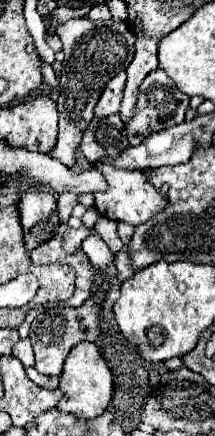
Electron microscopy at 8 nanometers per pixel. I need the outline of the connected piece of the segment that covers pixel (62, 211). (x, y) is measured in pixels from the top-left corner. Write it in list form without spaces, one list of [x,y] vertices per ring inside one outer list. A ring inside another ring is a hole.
[[[65,192],[65,194],[59,196],[59,200],[57,200],[57,216],[59,216],[59,222],[61,222],[61,224],[67,224],[67,220],[69,220],[69,216],[71,216],[71,210],[73,210],[75,204],[77,204],[75,194]]]

